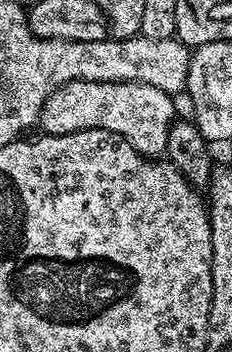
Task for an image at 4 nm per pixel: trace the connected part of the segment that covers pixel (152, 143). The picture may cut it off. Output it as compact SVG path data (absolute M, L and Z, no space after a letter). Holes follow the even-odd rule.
M73 79L45 101L45 111L65 115L64 133L83 129L107 129L128 141L139 154L161 157L166 154L168 131L175 120L173 96L163 89L142 83L112 83ZM97 91L105 91L105 115L97 115Z

